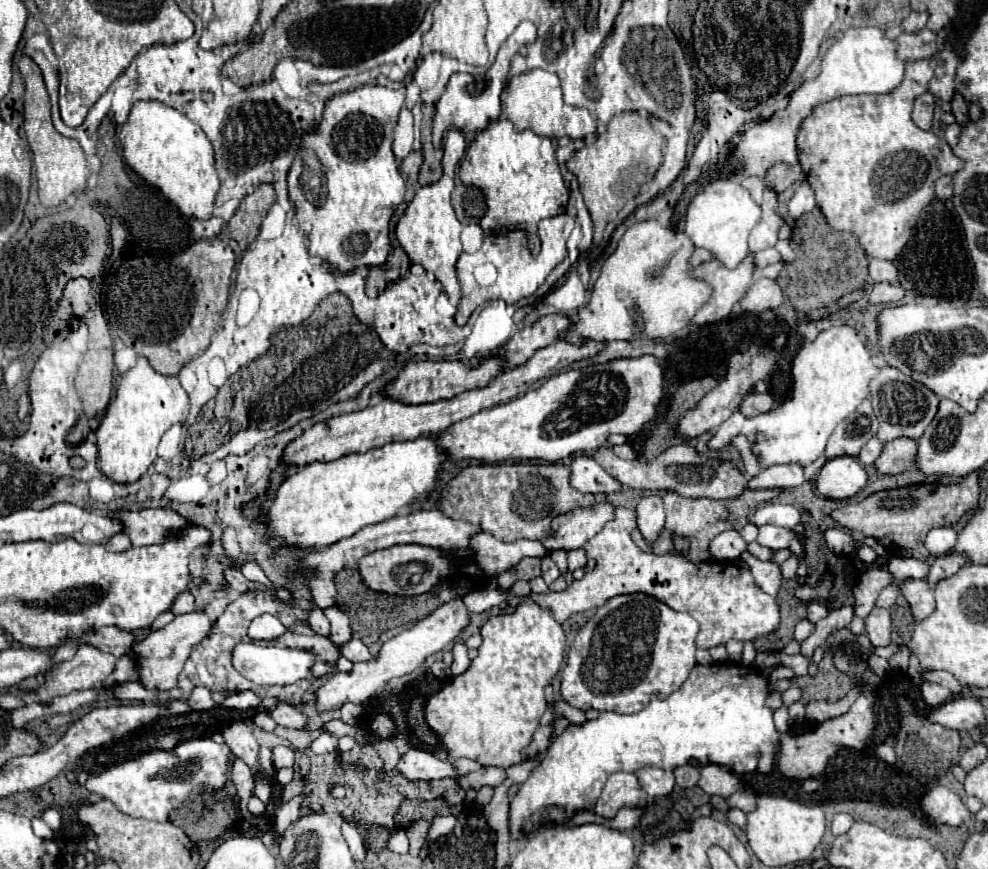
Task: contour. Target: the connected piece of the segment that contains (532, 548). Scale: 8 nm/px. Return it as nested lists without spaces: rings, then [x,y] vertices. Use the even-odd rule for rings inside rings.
[[[481,533],[473,539],[473,549],[477,551],[475,561],[489,577],[497,577],[511,567],[515,567],[523,557],[543,557],[547,551],[539,541],[519,539],[519,541],[499,541],[491,533]]]

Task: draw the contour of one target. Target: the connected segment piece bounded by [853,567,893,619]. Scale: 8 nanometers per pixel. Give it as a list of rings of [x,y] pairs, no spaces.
[[[869,567],[857,581],[857,585],[853,587],[853,595],[855,595],[855,615],[859,617],[867,617],[869,611],[875,605],[877,595],[881,593],[883,587],[887,587],[893,581],[893,577],[889,575],[889,571],[879,571],[875,567]]]

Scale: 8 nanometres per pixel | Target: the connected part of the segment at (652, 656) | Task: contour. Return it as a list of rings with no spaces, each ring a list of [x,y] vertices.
[[[645,593],[617,595],[597,609],[591,621],[587,621],[579,631],[569,649],[567,665],[561,671],[561,695],[563,699],[581,711],[615,711],[615,713],[637,713],[653,693],[669,695],[685,679],[695,663],[695,637],[699,633],[699,623],[689,613],[673,611],[669,605]]]

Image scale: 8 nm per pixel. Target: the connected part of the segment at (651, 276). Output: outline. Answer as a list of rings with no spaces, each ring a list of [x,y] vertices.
[[[645,221],[629,227],[613,255],[601,267],[591,299],[579,309],[579,319],[559,339],[573,345],[585,341],[649,341],[667,339],[687,329],[695,311],[709,299],[711,287],[689,273],[687,257],[693,243],[683,231],[661,227],[657,221]]]

